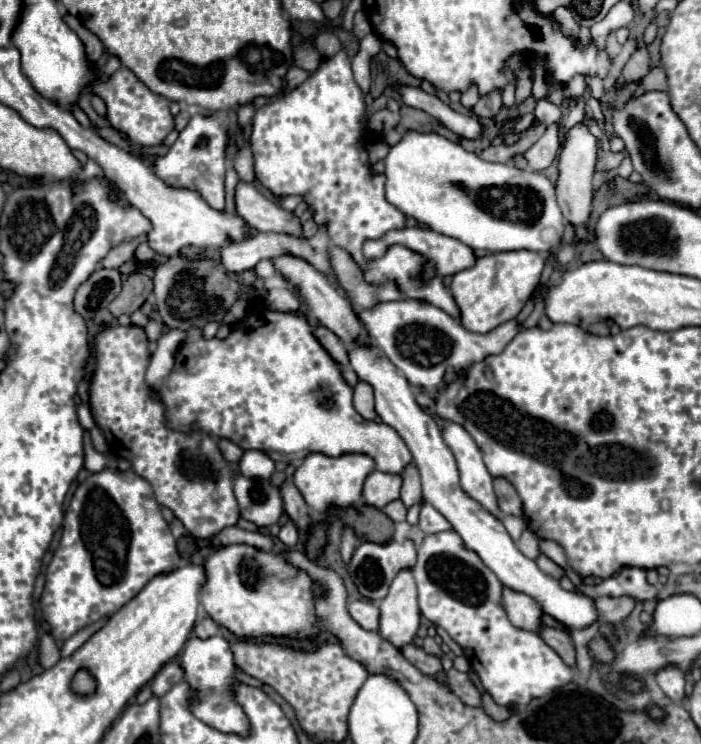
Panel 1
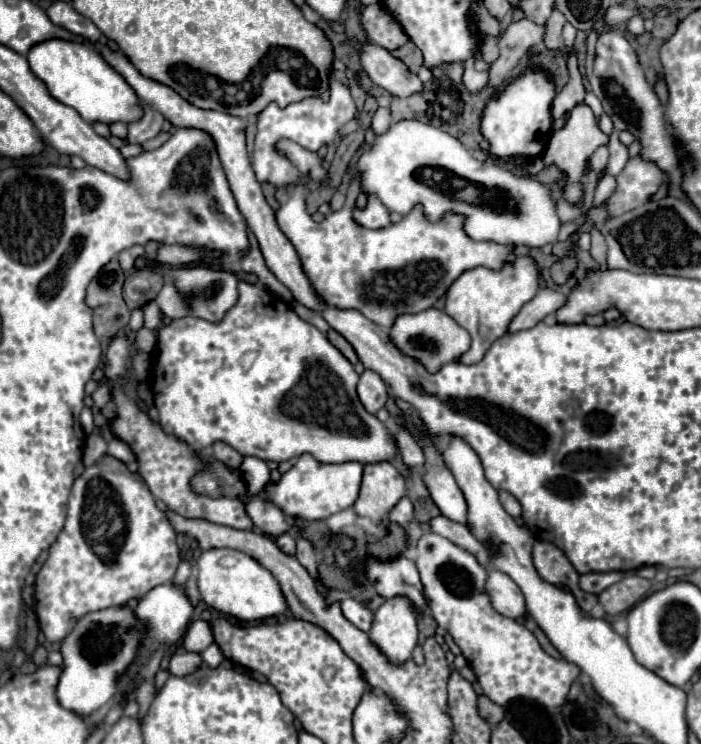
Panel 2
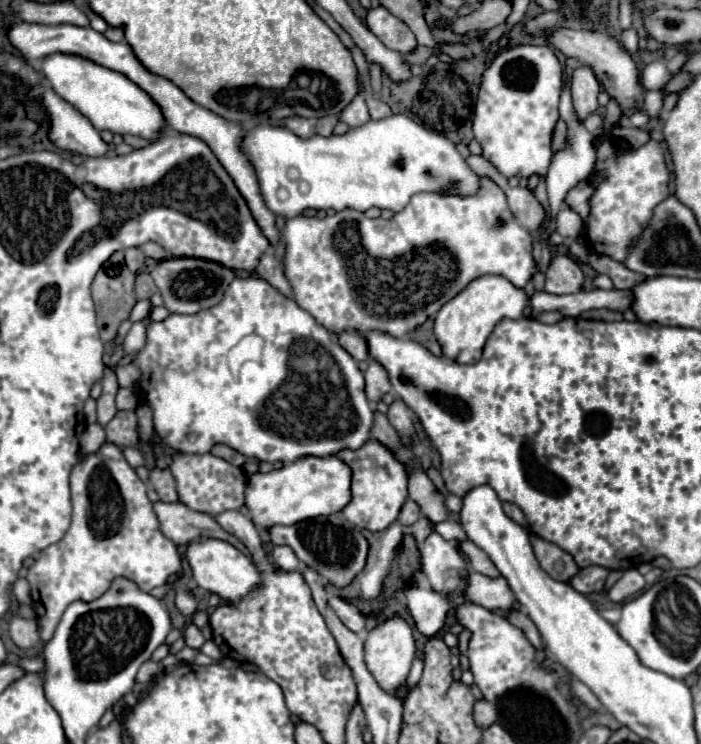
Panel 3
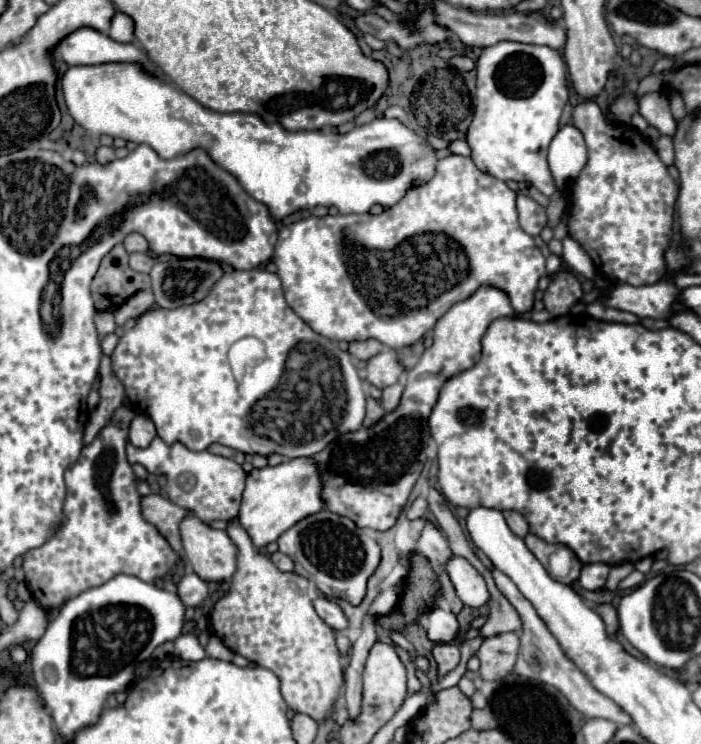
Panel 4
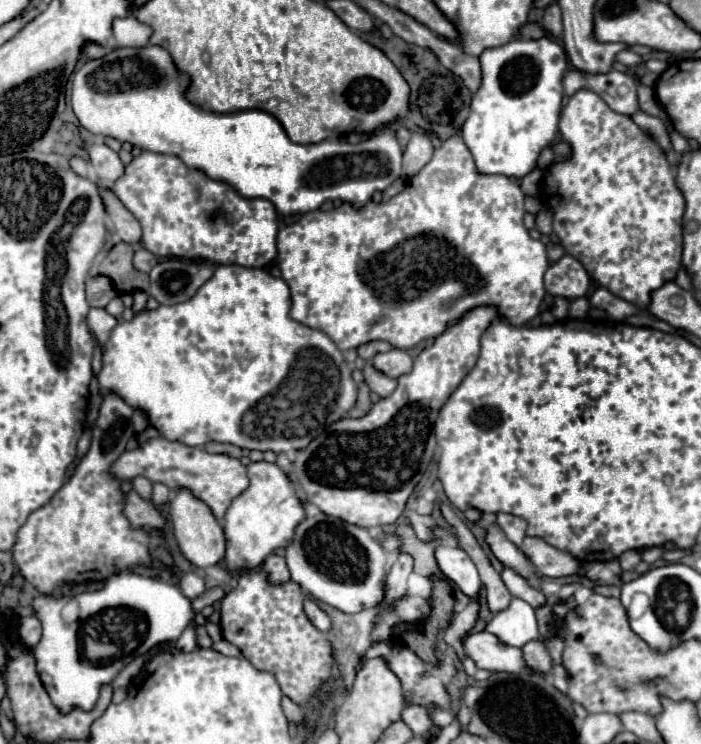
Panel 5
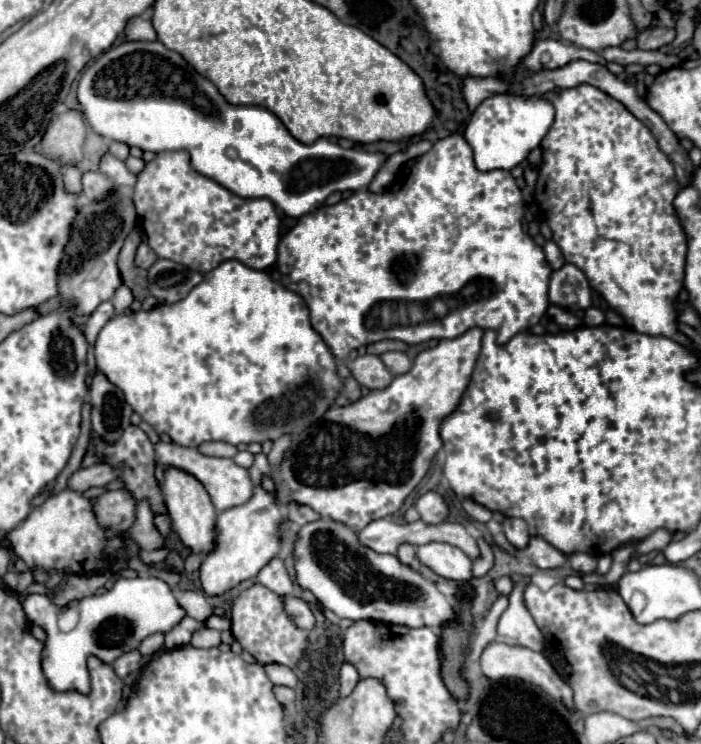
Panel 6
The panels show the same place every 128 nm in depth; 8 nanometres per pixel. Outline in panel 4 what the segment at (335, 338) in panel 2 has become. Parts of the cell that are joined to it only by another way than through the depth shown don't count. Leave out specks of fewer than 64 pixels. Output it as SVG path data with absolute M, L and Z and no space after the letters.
M370 338L370 340L356 340L356 342L348 344L348 352L352 356L356 356L358 360L370 360L372 356L380 354L382 350L384 350L382 342L374 340L374 338Z

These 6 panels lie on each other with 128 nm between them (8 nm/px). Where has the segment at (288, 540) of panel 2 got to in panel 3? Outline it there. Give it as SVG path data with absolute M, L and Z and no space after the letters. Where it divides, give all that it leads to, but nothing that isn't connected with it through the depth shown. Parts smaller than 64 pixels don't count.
M274 546L272 548L272 560L282 570L296 570L298 568L298 556L288 546Z

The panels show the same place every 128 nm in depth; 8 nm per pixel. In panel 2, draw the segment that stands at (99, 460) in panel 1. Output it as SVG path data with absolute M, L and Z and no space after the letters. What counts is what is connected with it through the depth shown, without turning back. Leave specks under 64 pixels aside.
M112 440L112 442L108 442L108 452L106 452L106 454L108 454L108 456L114 456L114 458L126 462L126 464L134 460L132 450L130 450L124 442L120 442L120 440Z

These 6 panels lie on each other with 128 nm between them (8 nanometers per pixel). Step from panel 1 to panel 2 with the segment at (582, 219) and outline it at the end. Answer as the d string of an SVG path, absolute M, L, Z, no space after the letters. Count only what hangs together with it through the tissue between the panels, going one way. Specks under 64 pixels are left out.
M578 104L572 108L572 114L566 122L566 126L562 130L556 130L552 132L550 136L550 142L546 146L546 152L544 152L544 160L546 160L546 166L552 162L556 164L566 180L564 180L564 200L572 206L580 206L580 202L584 200L584 184L582 184L582 178L586 174L586 166L588 166L588 160L590 156L594 154L594 150L598 146L604 146L608 144L608 136L598 128L596 124L596 116L592 114L592 110L586 106L586 104Z

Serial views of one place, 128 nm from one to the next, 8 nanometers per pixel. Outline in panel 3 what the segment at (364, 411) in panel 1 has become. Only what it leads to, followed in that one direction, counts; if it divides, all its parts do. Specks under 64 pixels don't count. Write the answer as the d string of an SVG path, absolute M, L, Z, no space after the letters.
M374 360L370 362L368 370L364 372L366 378L366 398L370 402L380 402L384 394L388 394L392 390L392 386L388 384L388 374L384 372L384 368L380 368L380 364L376 364Z

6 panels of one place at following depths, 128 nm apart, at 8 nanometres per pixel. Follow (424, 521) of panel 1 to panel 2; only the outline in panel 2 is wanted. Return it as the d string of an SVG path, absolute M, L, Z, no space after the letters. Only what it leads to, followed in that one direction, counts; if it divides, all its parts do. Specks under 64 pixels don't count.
M436 516L428 524L430 524L432 532L436 532L436 534L448 538L448 540L452 540L454 544L460 544L462 548L468 548L468 552L472 552L480 560L480 564L488 566L488 550L484 548L482 542L478 542L472 536L472 532L468 528L464 528L462 524L452 522L452 520L448 520L446 516Z

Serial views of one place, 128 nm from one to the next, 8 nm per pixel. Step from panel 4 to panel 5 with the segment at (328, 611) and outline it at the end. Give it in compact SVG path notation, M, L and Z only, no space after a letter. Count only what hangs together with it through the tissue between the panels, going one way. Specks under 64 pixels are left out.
M310 598L304 600L304 612L306 612L306 616L312 620L312 624L314 624L318 630L328 632L328 630L332 628L332 620L330 620L330 616L328 616L328 614L326 614L314 600L310 600Z

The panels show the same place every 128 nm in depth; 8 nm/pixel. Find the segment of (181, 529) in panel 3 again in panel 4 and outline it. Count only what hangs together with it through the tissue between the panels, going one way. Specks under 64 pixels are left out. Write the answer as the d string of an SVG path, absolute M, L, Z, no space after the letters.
M150 494L142 498L142 512L144 518L154 524L160 534L170 542L170 546L180 552L180 522L188 516L188 512L180 506L176 506L172 500L160 496L160 494Z

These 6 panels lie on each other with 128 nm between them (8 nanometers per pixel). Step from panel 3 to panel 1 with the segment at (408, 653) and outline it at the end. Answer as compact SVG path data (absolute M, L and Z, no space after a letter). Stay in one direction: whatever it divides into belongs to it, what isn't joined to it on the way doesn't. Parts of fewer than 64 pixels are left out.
M404 568L390 584L388 596L380 602L380 636L392 640L396 648L410 644L420 626L418 590L412 570Z

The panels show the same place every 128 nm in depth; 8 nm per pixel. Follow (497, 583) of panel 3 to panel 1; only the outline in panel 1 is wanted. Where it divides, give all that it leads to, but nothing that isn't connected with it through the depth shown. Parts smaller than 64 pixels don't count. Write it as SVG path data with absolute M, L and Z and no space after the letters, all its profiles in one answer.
M504 588L504 608L506 608L510 622L516 628L538 634L540 628L544 626L542 624L542 610L536 604L536 600L532 600L530 596L524 596L524 594Z

